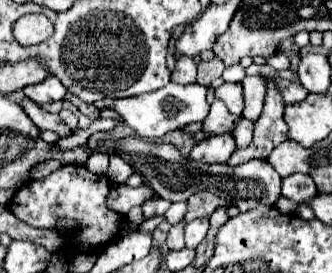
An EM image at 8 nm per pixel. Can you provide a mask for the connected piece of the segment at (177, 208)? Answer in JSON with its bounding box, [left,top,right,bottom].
[165,203,187,223]

